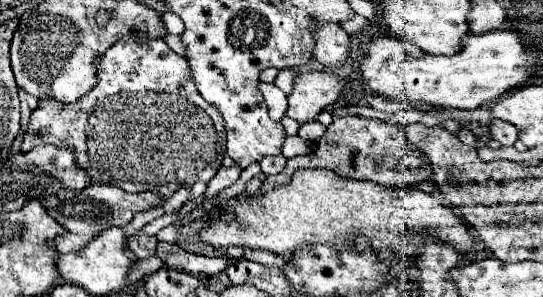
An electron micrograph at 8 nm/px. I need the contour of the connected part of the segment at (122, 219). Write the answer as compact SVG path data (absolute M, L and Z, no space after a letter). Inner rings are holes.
M91 184L87 186L83 192L75 192L75 190L63 190L55 196L45 196L41 200L49 214L63 226L67 226L69 234L63 234L59 238L55 238L51 242L51 246L55 250L59 250L61 254L67 252L77 252L83 246L87 246L95 236L99 236L99 232L105 232L113 226L125 226L129 224L135 214L139 212L147 212L153 210L157 206L163 206L163 198L157 192L141 192L141 194L129 194L117 186L109 186L109 184Z

